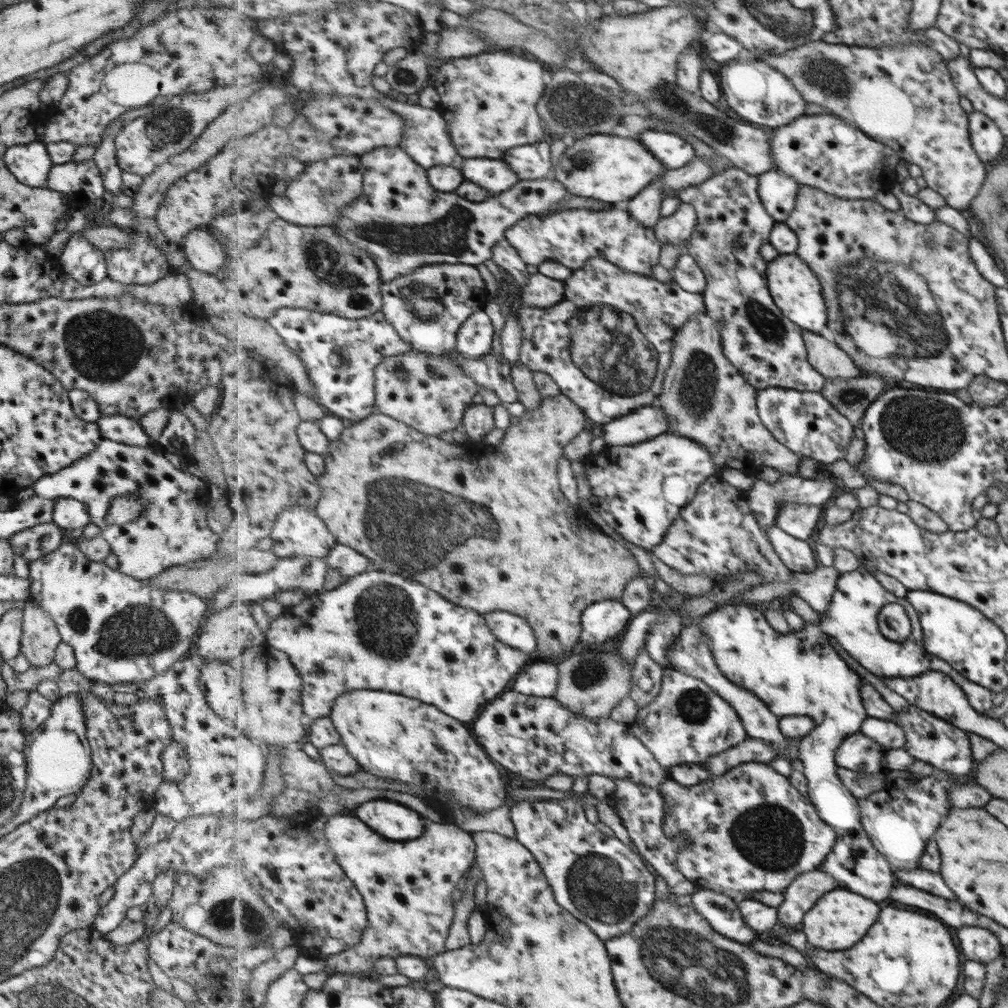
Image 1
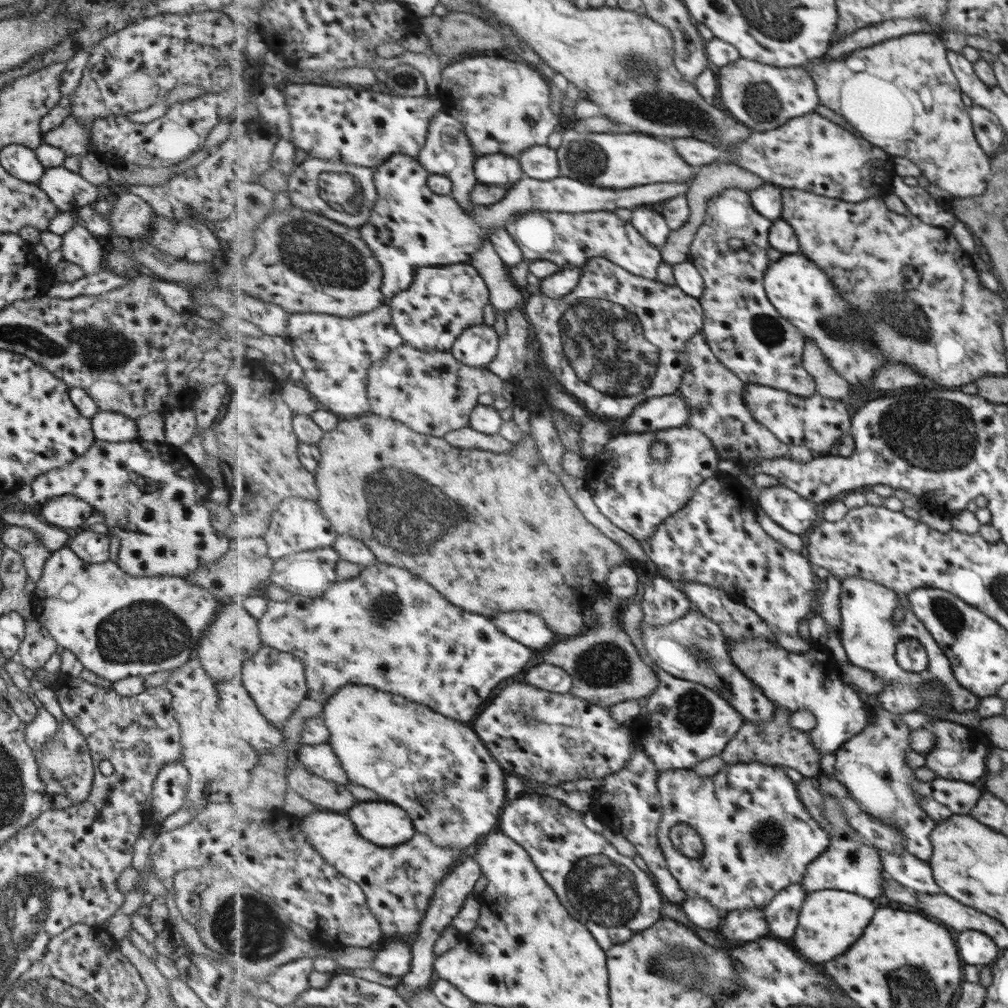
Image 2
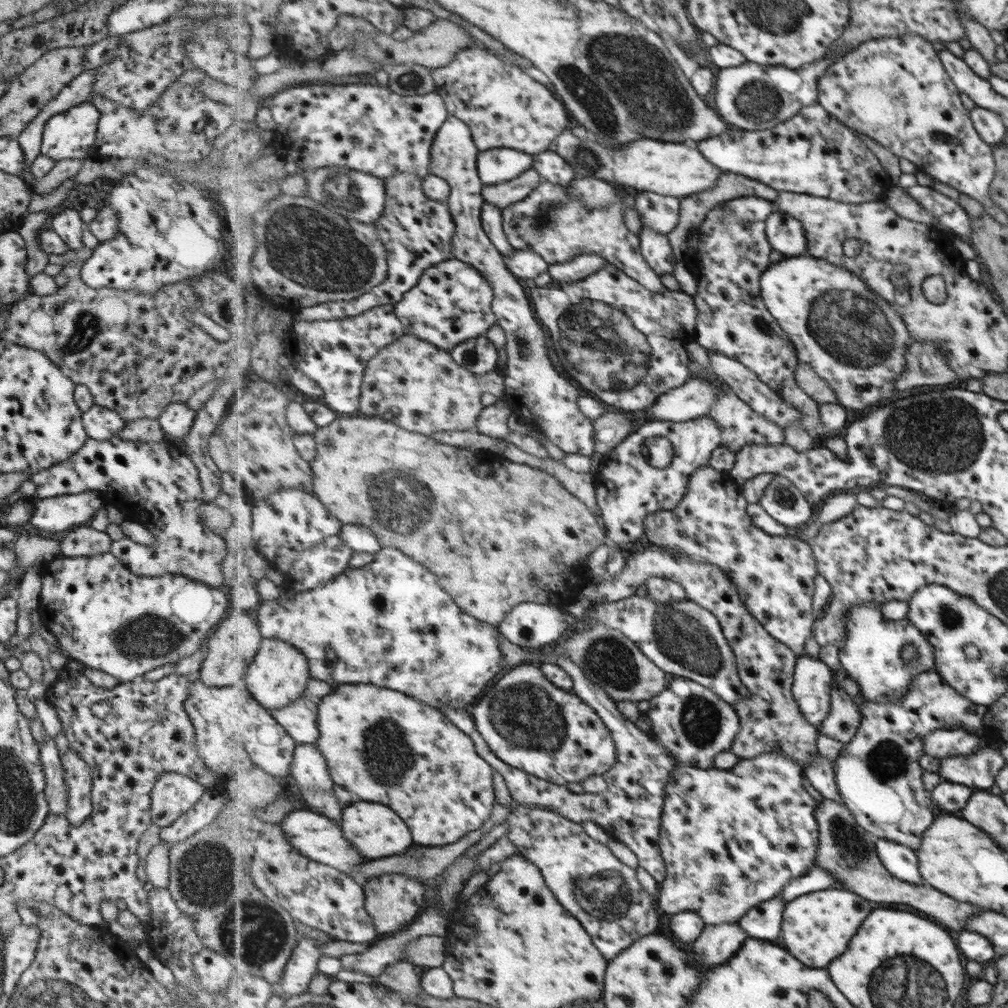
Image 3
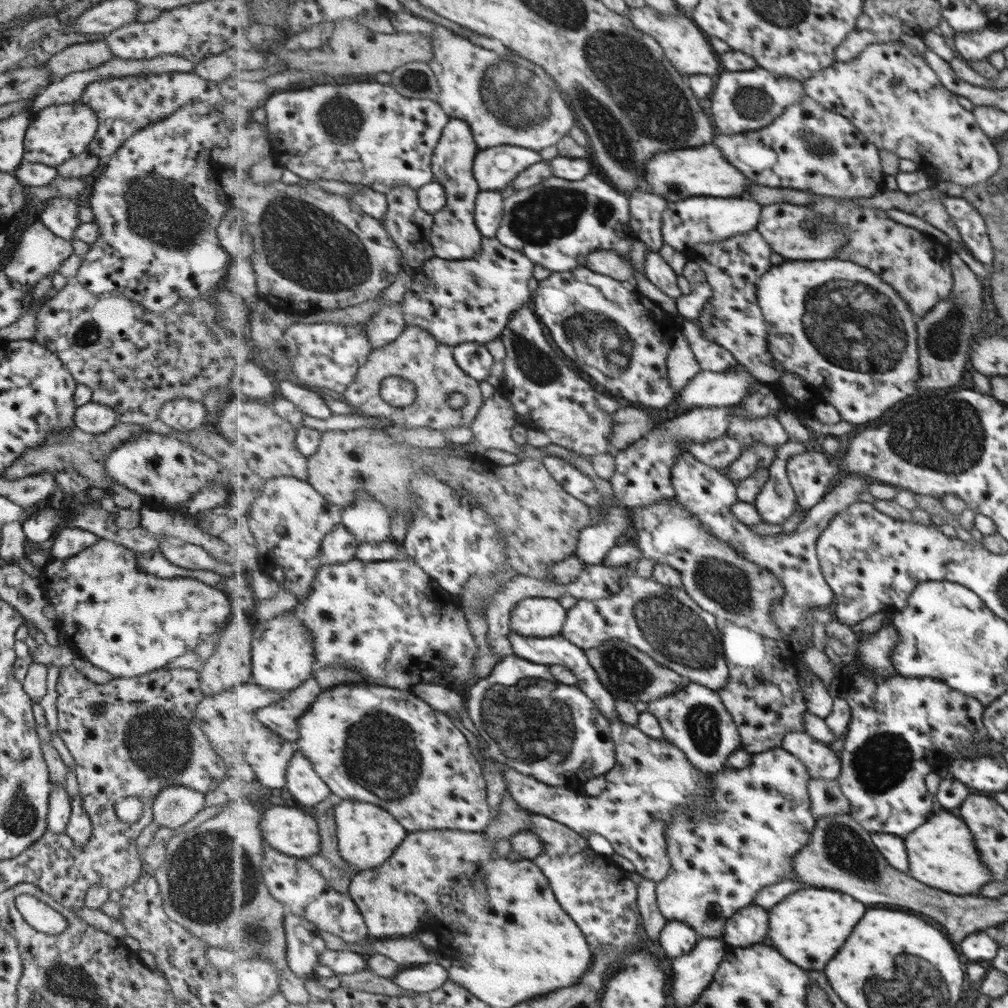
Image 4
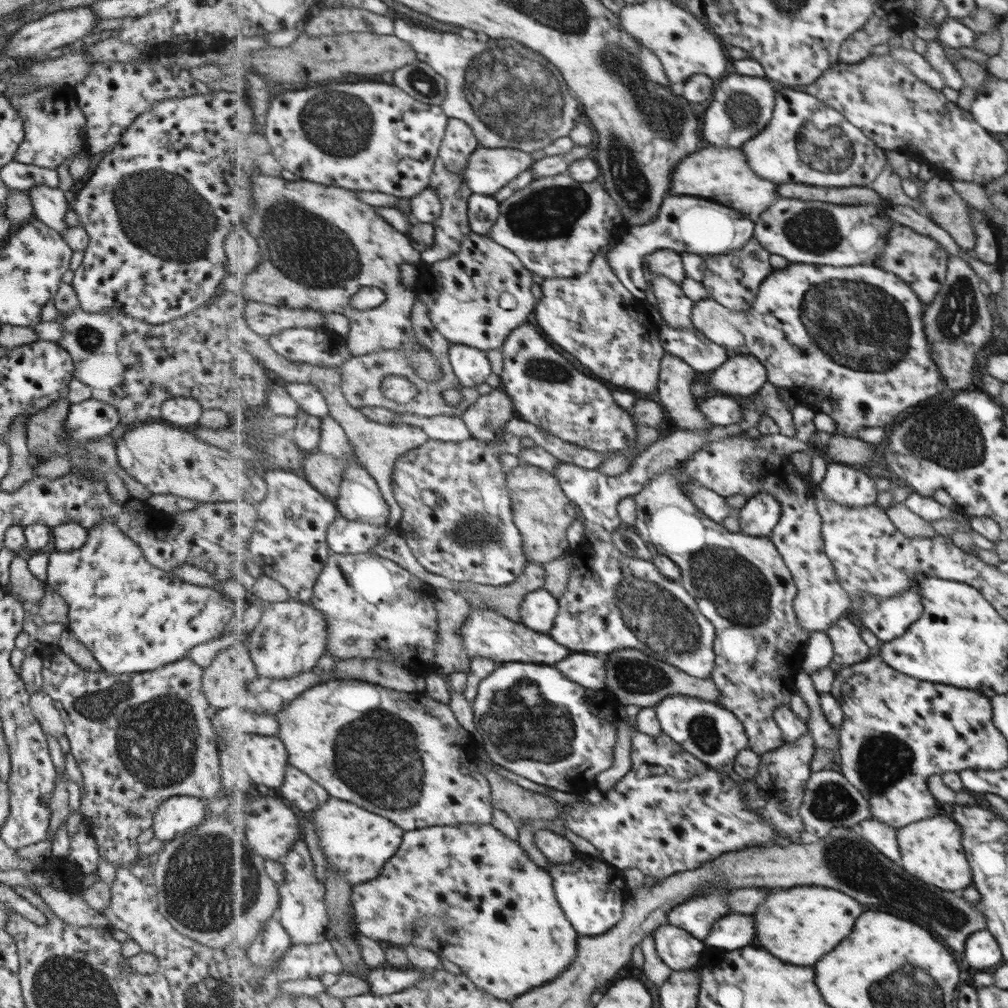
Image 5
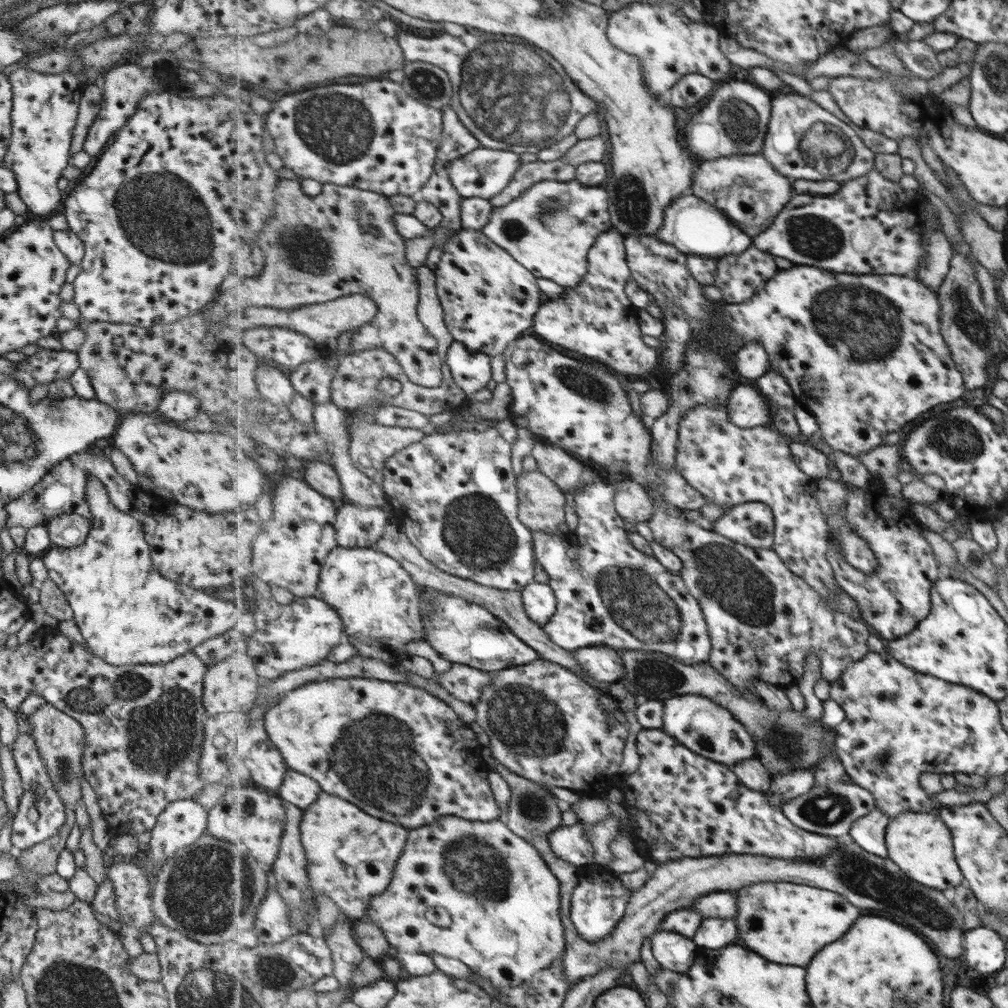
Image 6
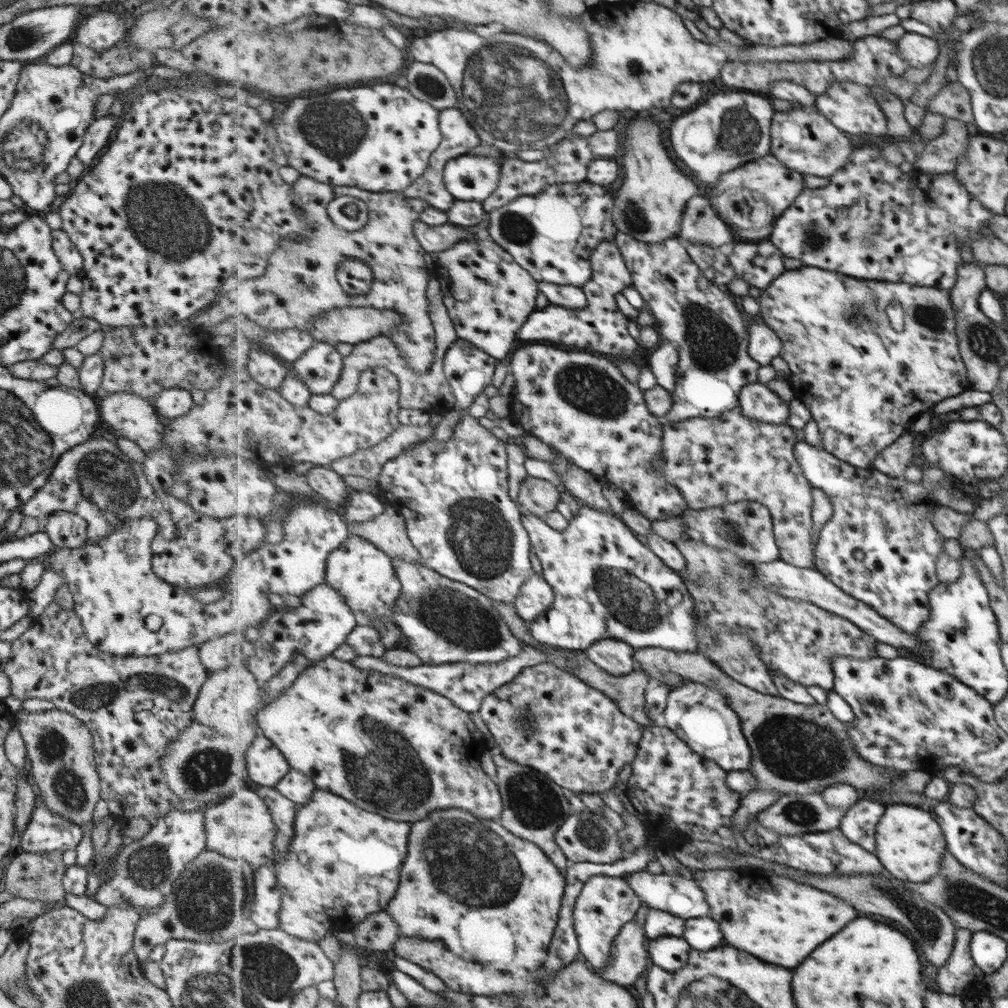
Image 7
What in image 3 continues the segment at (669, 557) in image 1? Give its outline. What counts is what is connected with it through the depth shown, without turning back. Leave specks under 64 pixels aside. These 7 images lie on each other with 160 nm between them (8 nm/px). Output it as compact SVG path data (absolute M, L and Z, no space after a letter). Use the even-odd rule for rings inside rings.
M709 465L701 467L691 475L689 488L685 498L673 510L661 510L649 515L646 519L646 536L650 544L660 546L665 552L680 552L684 556L691 556L692 560L701 564L708 561L719 568L723 568L728 576L736 583L753 616L764 624L769 634L777 637L792 648L797 656L805 655L807 640L815 638L815 624L813 594L815 594L815 576L820 574L812 543L794 536L773 536L761 530L749 516L744 488L734 478L723 471L717 471Z

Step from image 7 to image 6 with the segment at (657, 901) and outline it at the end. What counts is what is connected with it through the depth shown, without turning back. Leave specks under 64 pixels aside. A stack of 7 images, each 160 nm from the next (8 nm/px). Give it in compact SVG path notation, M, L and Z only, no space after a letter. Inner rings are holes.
M710 892L698 898L689 909L697 909L708 918L735 918L739 913L738 896L733 892Z

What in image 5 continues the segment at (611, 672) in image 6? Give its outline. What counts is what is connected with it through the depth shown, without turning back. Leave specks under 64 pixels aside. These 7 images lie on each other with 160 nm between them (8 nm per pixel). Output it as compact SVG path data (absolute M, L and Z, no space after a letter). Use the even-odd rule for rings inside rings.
M573 652L565 660L557 663L556 667L564 672L569 680L585 688L607 690L607 663L606 655Z

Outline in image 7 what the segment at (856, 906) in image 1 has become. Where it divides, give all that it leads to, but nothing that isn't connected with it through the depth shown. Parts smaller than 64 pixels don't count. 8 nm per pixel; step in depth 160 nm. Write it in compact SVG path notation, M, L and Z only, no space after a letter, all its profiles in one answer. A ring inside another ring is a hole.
M738 867L718 869L697 872L692 878L704 889L711 905L710 916L721 925L726 946L741 948L753 956L761 956L761 960L769 960L769 964L781 964L783 968L801 966L811 952L815 952L825 940L841 932L861 914L854 905L840 897L767 870Z

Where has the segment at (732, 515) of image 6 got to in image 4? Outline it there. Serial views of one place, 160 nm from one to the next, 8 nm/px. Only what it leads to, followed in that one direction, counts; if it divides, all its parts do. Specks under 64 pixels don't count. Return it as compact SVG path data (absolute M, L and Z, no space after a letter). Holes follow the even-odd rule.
M789 438L787 443L779 446L777 459L768 468L769 480L761 489L755 502L764 522L782 526L795 514L799 497L788 475L788 463L791 456L808 451L805 448L807 448L807 443L796 438Z

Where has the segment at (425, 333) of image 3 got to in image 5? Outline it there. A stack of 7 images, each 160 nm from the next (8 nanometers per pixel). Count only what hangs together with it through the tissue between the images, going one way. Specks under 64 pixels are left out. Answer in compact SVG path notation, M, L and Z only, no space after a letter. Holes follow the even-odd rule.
M472 232L463 239L461 250L457 256L428 265L427 268L432 278L431 289L419 293L417 299L427 308L427 312L435 322L437 331L454 344L465 344L483 351L502 349L514 331L534 318L535 308L539 303L539 299L535 298L531 292L531 284L535 278L534 272L523 264L516 253L505 245L499 244L489 235ZM505 292L513 296L513 300L516 302L515 308L508 310L501 306L501 298Z

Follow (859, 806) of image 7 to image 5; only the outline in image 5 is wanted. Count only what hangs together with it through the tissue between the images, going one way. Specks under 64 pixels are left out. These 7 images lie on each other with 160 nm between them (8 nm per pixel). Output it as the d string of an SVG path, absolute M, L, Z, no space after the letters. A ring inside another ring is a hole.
M873 818L864 820L858 827L861 836L877 847L885 856L891 860L899 860L899 850L897 850L897 830L895 828L875 820Z

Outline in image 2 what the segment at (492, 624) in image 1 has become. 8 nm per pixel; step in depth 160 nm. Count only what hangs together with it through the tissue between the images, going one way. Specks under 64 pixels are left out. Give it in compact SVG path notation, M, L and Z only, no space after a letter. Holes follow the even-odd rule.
M506 612L493 619L494 623L500 627L501 632L534 650L543 649L549 642L555 640L556 633L552 631L547 620L535 612Z

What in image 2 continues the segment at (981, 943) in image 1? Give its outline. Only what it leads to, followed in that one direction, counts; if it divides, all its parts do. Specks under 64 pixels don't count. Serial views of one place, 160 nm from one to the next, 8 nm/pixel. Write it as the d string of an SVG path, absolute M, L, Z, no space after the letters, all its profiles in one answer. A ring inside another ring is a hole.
M963 930L957 934L957 944L961 944L961 960L965 960L966 964L990 965L997 958L998 947L981 932Z

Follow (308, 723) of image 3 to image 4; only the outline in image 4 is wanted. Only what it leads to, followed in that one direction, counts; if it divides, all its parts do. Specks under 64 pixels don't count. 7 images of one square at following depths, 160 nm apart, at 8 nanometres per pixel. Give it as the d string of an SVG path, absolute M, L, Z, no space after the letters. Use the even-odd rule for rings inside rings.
M313 676L295 691L290 691L287 698L259 709L256 717L277 734L296 742L300 739L299 719L323 691L319 681Z

